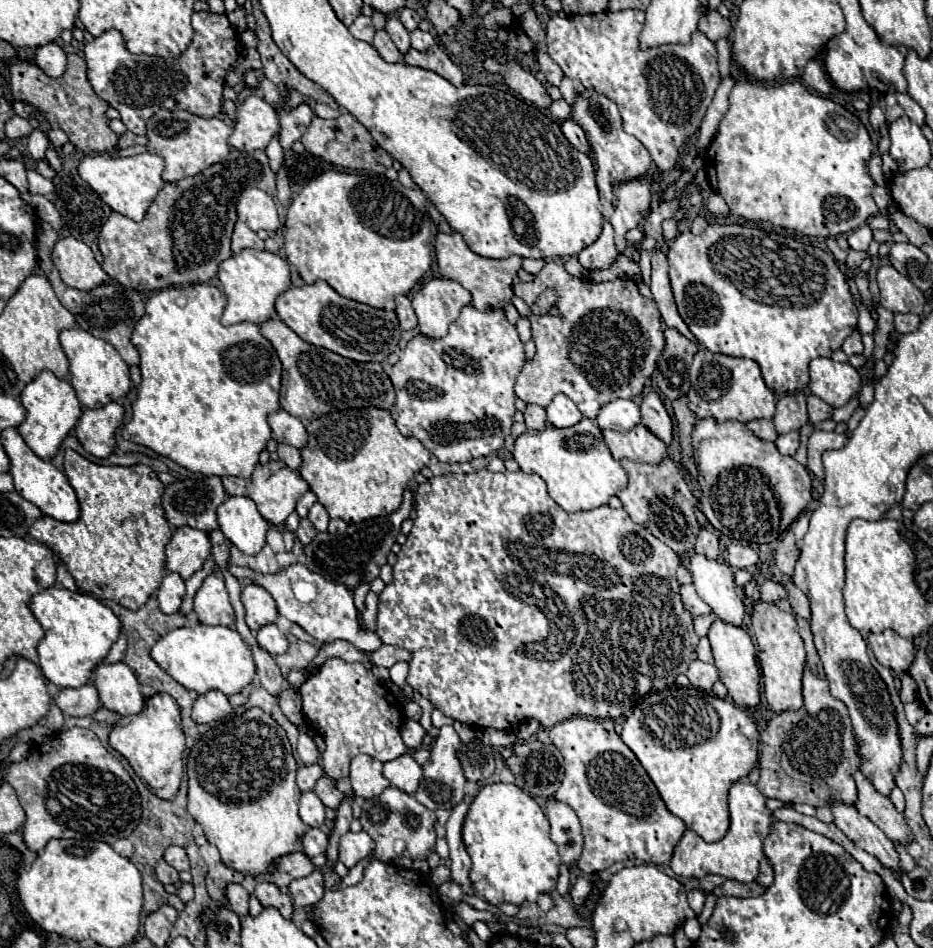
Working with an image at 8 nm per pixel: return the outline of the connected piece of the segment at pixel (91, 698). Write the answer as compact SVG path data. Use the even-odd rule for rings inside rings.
M86 683L78 689L62 689L54 699L54 703L60 707L64 715L72 715L72 717L92 715L100 707L100 699L92 683Z

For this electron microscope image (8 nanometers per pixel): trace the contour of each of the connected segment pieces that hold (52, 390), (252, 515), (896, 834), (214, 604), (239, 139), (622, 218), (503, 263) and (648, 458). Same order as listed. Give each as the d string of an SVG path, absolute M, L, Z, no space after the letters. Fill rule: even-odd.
M42 371L34 381L30 381L22 395L20 403L26 409L26 419L18 425L18 433L26 441L26 445L40 457L40 459L52 459L64 441L64 437L74 429L82 407L80 401L72 389L72 385L64 379L58 379L52 371Z
M228 497L218 507L218 525L226 539L242 553L254 555L266 541L268 523L248 497Z
M862 769L854 773L854 781L858 787L858 801L856 801L858 813L868 817L876 827L880 827L888 839L906 845L910 841L910 831L902 815L892 805L892 801L876 791L876 787L862 773Z
M210 573L194 595L194 613L202 625L234 625L234 609L228 601L224 579Z
M250 95L244 103L236 107L236 119L232 129L234 131L228 137L230 147L238 151L266 149L270 139L278 135L278 113L264 99Z
M632 179L614 185L614 195L616 205L614 213L610 215L610 223L616 231L616 247L622 253L628 247L626 233L638 227L644 221L646 213L650 213L654 207L654 189L644 179Z
M438 233L436 235L436 259L438 259L438 273L442 279L458 281L464 289L472 295L472 307L478 311L488 309L502 309L512 303L514 297L514 277L522 265L520 257L508 257L508 259L486 259L476 255L468 249L460 233Z
M636 425L634 429L626 433L604 429L602 437L612 453L614 459L632 459L632 461L644 461L644 463L660 463L660 459L666 455L666 445L656 439L644 425Z

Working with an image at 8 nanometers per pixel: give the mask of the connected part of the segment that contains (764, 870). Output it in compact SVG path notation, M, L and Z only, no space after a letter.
M764 857L760 861L760 875L758 875L756 881L762 883L764 887L770 887L774 883L774 869L772 869L772 863L768 861L768 857Z

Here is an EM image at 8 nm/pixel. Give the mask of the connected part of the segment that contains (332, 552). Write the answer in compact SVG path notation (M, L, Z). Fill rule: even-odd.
M412 489L404 491L404 499L398 511L386 515L384 519L370 519L362 523L348 525L346 533L342 535L330 535L330 533L318 533L310 545L304 547L306 551L306 567L312 567L312 571L324 575L324 579L348 583L348 587L356 587L360 581L372 581L380 575L380 567L386 563L386 557L396 543L396 537L400 533L402 521L410 517L412 511Z

